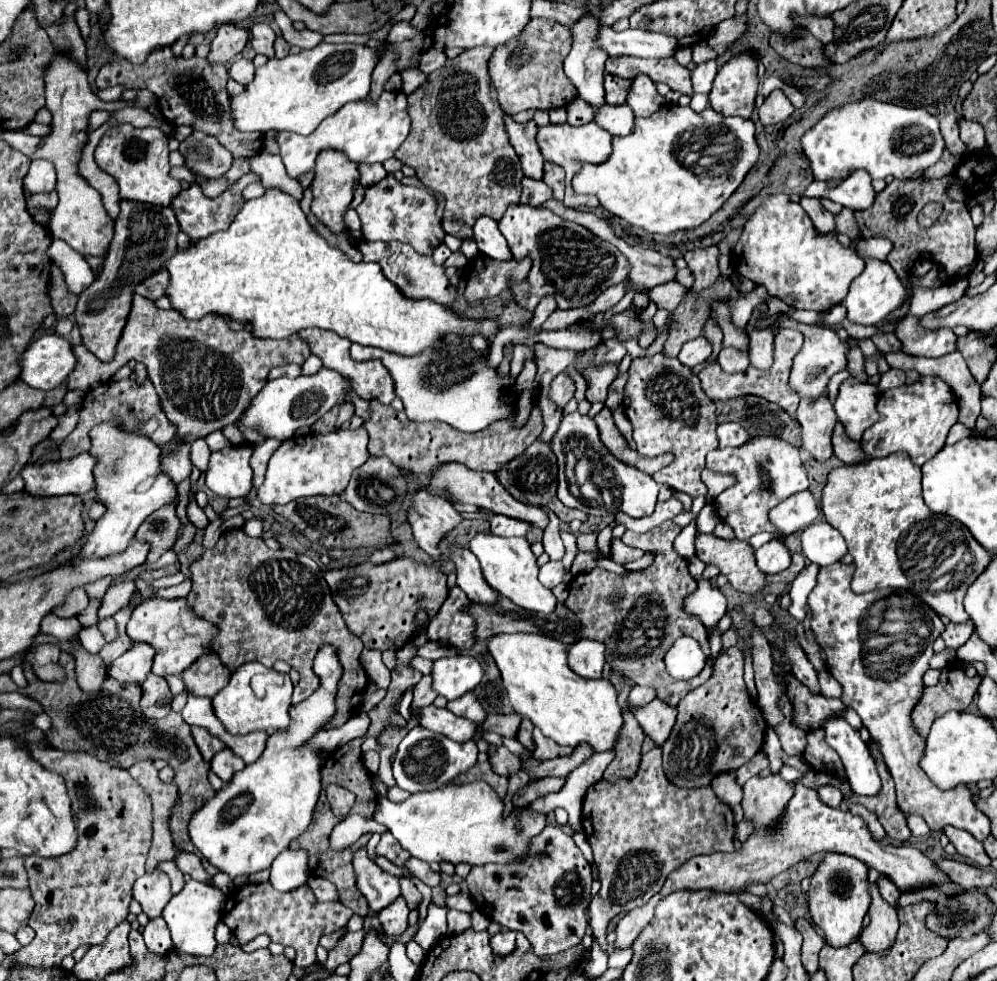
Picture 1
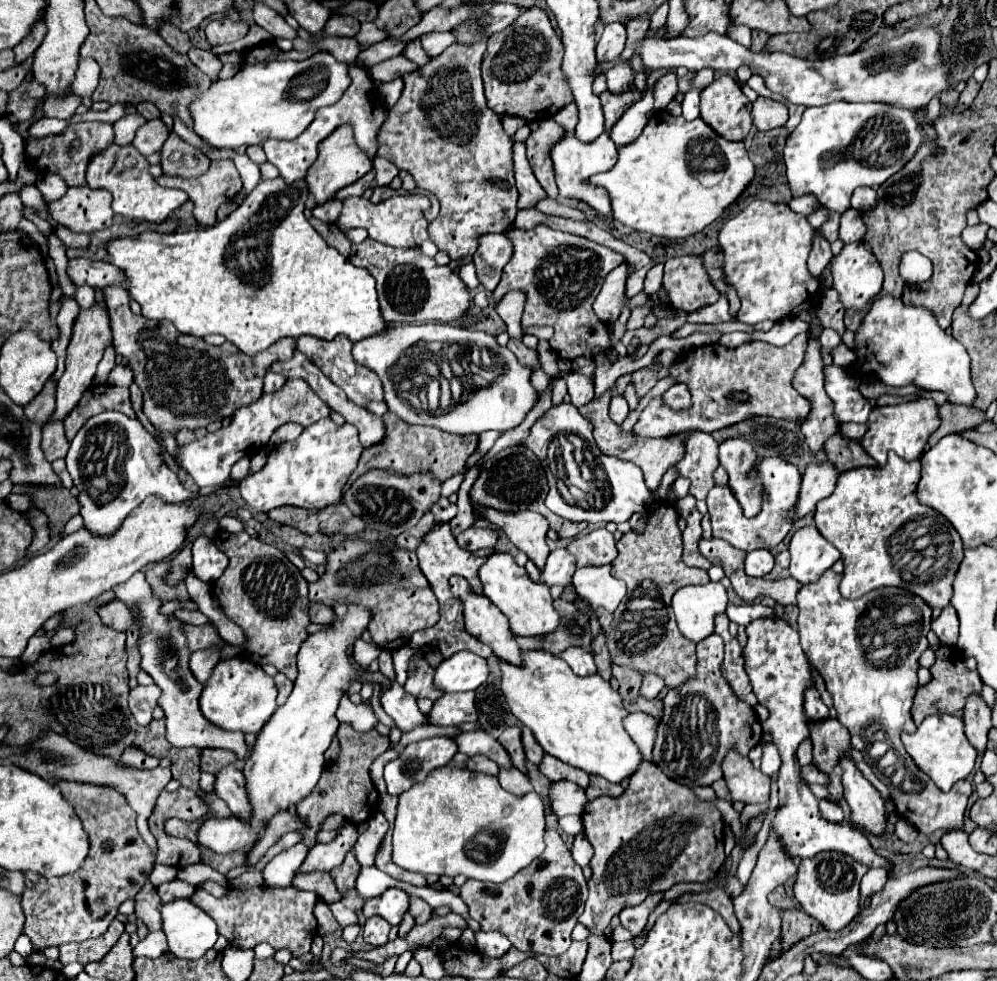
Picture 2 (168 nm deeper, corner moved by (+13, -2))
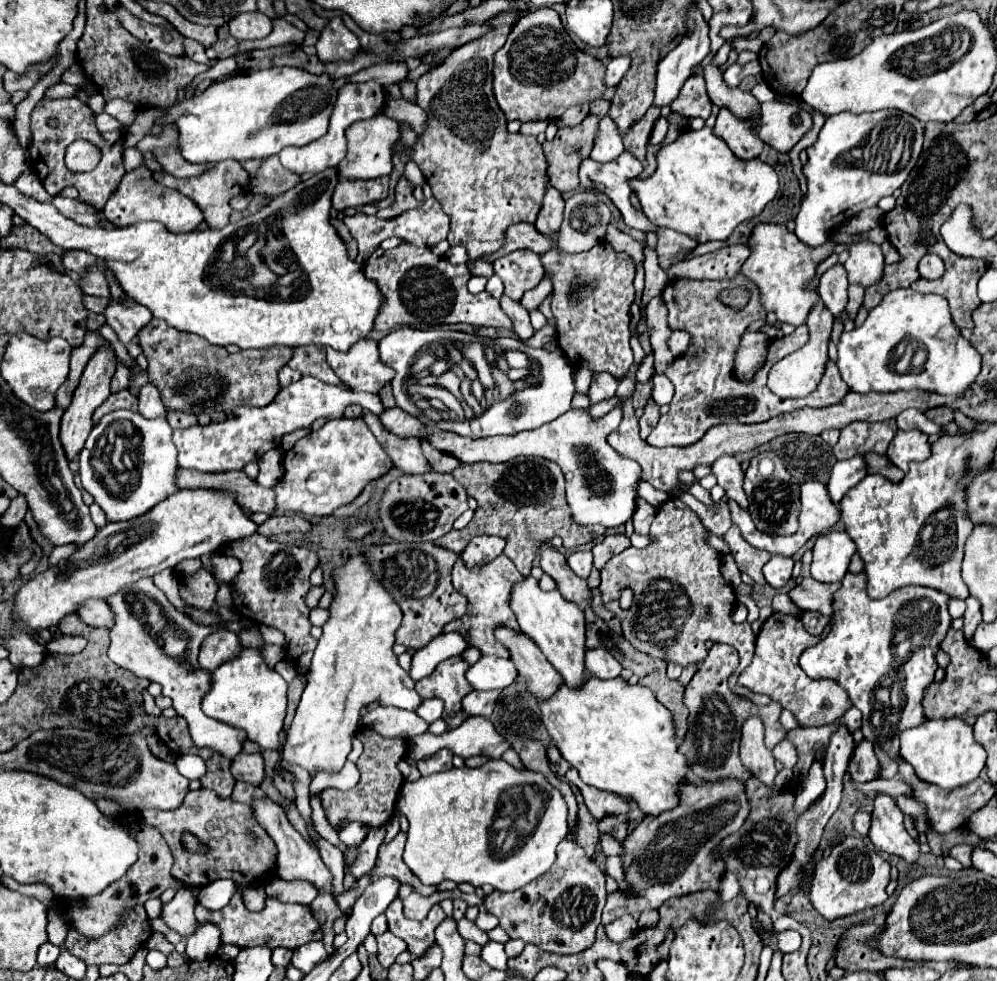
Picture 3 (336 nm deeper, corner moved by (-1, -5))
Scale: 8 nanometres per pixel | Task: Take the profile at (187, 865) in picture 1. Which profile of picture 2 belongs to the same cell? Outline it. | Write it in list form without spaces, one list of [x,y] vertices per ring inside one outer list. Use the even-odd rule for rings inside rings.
[[[202,882],[198,888],[210,892],[210,894],[216,896],[216,898],[222,898],[222,896],[226,896],[226,892],[230,892],[228,886],[222,886],[222,884],[218,884],[218,882]]]

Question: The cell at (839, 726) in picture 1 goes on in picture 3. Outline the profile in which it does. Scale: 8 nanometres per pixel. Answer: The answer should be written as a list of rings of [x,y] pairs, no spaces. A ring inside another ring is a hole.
[[[876,795],[872,811],[872,825],[868,831],[870,843],[884,853],[898,855],[908,863],[914,863],[920,855],[918,843],[904,829],[904,813],[898,809],[896,801],[890,795]]]

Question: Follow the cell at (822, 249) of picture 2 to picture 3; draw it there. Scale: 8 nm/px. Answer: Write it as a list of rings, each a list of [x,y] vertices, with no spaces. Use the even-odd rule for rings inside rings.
[[[836,263],[820,277],[820,285],[818,285],[820,299],[830,309],[830,313],[836,317],[836,323],[832,329],[834,343],[840,341],[840,331],[844,329],[842,323],[838,323],[838,317],[844,313],[844,307],[846,307],[846,299],[848,299],[846,289],[848,289],[848,279],[846,279],[846,269],[842,263]]]

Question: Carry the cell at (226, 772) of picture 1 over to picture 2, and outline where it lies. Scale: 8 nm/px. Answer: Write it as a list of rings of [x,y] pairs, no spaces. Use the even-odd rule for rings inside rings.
[[[226,766],[216,774],[216,794],[228,804],[232,814],[236,814],[242,820],[250,820],[252,808],[248,802],[246,792],[246,778],[242,776],[242,770],[236,766]]]

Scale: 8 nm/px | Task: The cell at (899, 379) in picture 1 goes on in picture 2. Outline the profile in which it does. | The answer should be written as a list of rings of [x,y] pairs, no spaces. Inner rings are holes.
[[[892,296],[876,298],[856,332],[852,350],[856,354],[856,362],[852,364],[852,370],[860,376],[874,374],[878,380],[882,380],[888,386],[916,384],[918,390],[926,390],[926,392],[938,390],[938,392],[944,392],[948,402],[952,404],[970,406],[976,398],[976,392],[970,380],[970,356],[966,348],[938,326],[934,312],[930,312],[928,308],[904,304],[902,298],[892,298]]]

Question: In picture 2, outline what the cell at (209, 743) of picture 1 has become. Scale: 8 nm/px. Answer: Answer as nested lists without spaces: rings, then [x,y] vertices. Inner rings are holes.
[[[206,748],[206,750],[202,750],[200,768],[202,768],[202,772],[218,774],[222,768],[226,768],[228,764],[234,764],[236,760],[238,760],[238,758],[236,758],[230,750],[214,750],[214,748]]]

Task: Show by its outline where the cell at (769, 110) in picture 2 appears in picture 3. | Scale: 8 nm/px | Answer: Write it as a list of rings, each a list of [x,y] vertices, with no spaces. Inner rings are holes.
[[[780,101],[762,103],[760,139],[780,153],[790,151],[798,139],[812,127],[812,117],[796,105]]]

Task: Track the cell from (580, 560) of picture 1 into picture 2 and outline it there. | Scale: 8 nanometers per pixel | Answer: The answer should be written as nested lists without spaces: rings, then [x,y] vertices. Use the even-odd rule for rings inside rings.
[[[594,530],[590,534],[578,536],[570,542],[568,550],[578,558],[578,568],[610,564],[618,554],[614,536],[608,530]]]

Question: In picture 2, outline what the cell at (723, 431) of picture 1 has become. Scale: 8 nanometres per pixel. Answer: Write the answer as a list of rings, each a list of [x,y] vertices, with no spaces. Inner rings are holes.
[[[742,438],[726,440],[720,444],[720,464],[728,470],[728,486],[734,490],[744,516],[756,516],[762,510],[762,482],[750,478],[750,472],[754,472],[758,464],[752,444]]]

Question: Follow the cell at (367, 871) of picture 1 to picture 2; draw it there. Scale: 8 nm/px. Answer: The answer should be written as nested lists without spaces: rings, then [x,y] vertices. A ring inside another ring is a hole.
[[[390,888],[386,890],[382,896],[370,898],[362,912],[366,918],[370,916],[382,916],[384,920],[388,920],[392,926],[398,926],[404,918],[404,914],[408,912],[410,906],[410,896],[398,888]]]

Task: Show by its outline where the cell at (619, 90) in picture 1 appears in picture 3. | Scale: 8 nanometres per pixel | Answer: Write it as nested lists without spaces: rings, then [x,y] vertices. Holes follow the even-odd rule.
[[[652,105],[646,115],[642,119],[638,119],[624,135],[622,135],[622,141],[624,141],[624,147],[628,153],[632,153],[634,157],[638,157],[640,161],[644,161],[644,155],[646,155],[646,145],[648,145],[648,137],[650,137],[650,131],[652,131],[652,125],[654,121],[660,117],[660,107]]]

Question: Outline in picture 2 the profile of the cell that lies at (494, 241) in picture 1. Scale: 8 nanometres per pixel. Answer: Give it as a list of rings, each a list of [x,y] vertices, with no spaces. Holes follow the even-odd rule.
[[[486,234],[480,238],[480,246],[474,252],[474,266],[480,284],[492,292],[502,278],[502,268],[510,262],[514,246],[504,234]]]

